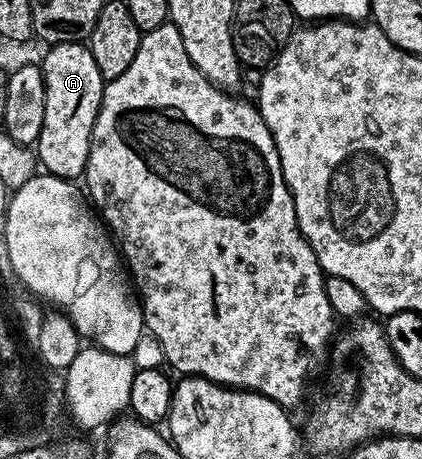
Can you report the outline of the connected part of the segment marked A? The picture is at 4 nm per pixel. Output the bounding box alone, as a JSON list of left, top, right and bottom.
[35,43,103,181]

